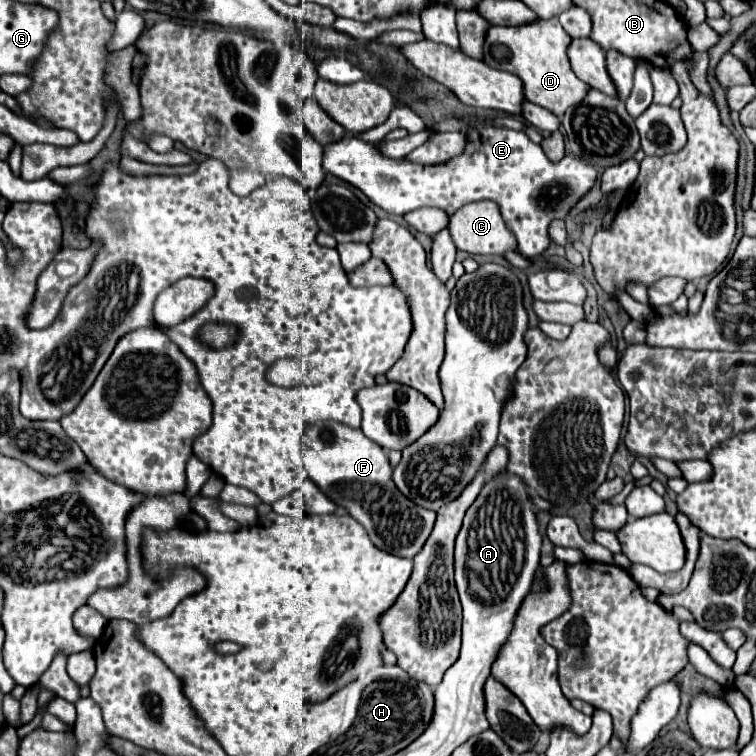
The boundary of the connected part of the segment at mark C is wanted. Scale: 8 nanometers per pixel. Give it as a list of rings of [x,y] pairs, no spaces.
[[[476,201],[468,203],[466,207],[460,207],[456,213],[450,215],[448,231],[454,239],[456,249],[468,255],[502,255],[506,251],[514,251],[514,235],[504,225],[498,205],[492,201]]]

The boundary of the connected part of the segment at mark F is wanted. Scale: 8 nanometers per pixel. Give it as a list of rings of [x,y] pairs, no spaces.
[[[316,421],[312,425],[306,425],[304,435],[302,435],[302,457],[304,457],[304,469],[312,477],[312,481],[336,503],[342,505],[350,511],[350,515],[368,531],[372,543],[392,555],[398,557],[408,557],[412,559],[414,555],[420,553],[424,547],[426,539],[432,533],[436,513],[428,511],[424,507],[414,505],[410,499],[406,499],[396,485],[392,483],[392,469],[388,463],[386,453],[382,451],[380,445],[370,441],[360,429],[346,427],[344,423],[338,421]]]

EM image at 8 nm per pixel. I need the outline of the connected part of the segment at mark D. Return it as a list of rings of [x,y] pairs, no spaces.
[[[556,17],[546,21],[538,19],[518,27],[490,27],[490,31],[486,31],[484,63],[518,75],[524,83],[524,95],[530,103],[552,111],[556,117],[562,117],[568,107],[580,103],[590,91],[590,85],[580,81],[570,67],[566,55],[570,41],[572,39],[564,33]]]

